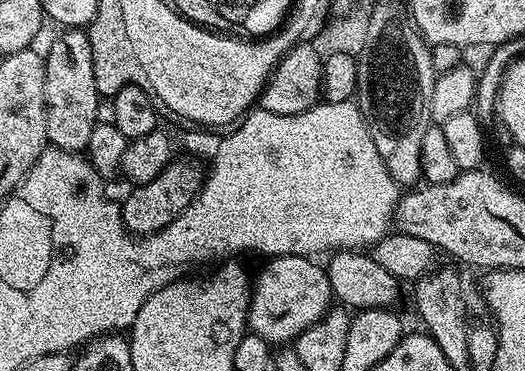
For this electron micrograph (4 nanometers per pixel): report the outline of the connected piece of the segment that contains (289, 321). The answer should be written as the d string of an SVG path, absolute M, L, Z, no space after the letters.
M277 255L269 258L268 263L260 271L260 276L255 276L252 284L252 300L248 306L248 326L251 334L262 337L273 345L291 344L310 325L314 325L333 306L334 296L330 289L327 270L316 264L315 258L307 255Z

